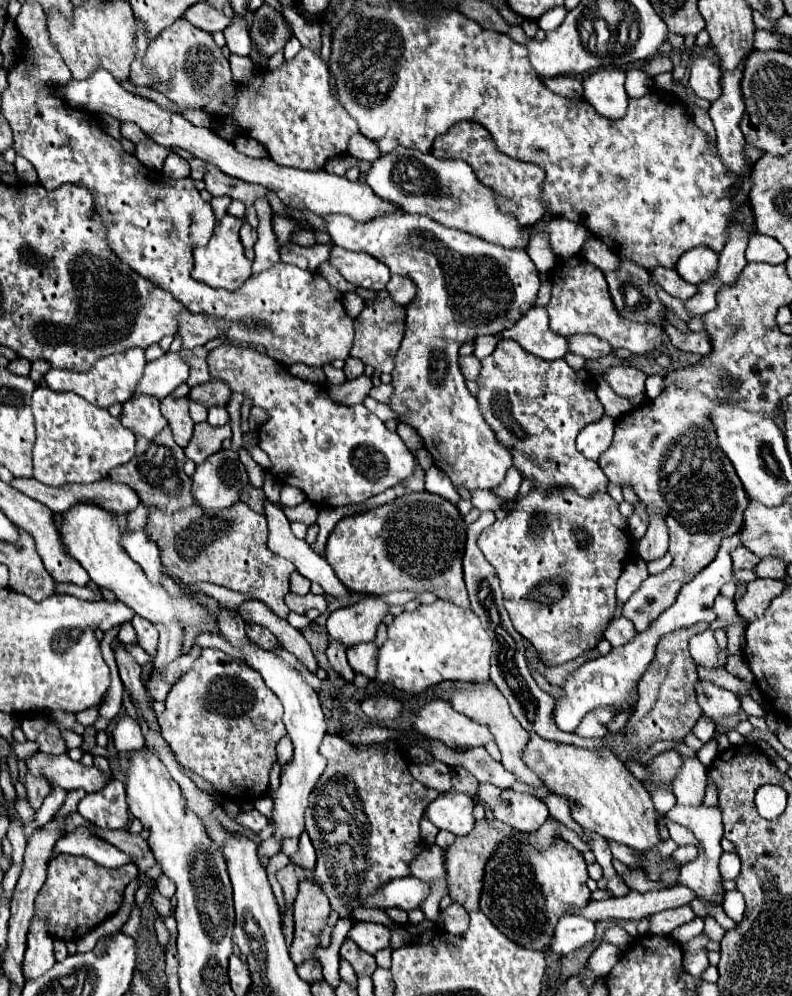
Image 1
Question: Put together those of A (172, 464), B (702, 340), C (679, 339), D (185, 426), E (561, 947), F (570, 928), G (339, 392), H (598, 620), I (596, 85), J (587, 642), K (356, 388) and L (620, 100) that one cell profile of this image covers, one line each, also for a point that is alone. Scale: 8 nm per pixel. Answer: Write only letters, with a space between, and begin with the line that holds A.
A
B C
D
E F
G K
H J
I L

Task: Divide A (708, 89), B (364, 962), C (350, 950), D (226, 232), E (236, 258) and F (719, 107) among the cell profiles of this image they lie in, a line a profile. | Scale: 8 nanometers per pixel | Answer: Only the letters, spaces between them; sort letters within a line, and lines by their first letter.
A
B C
D E
F

